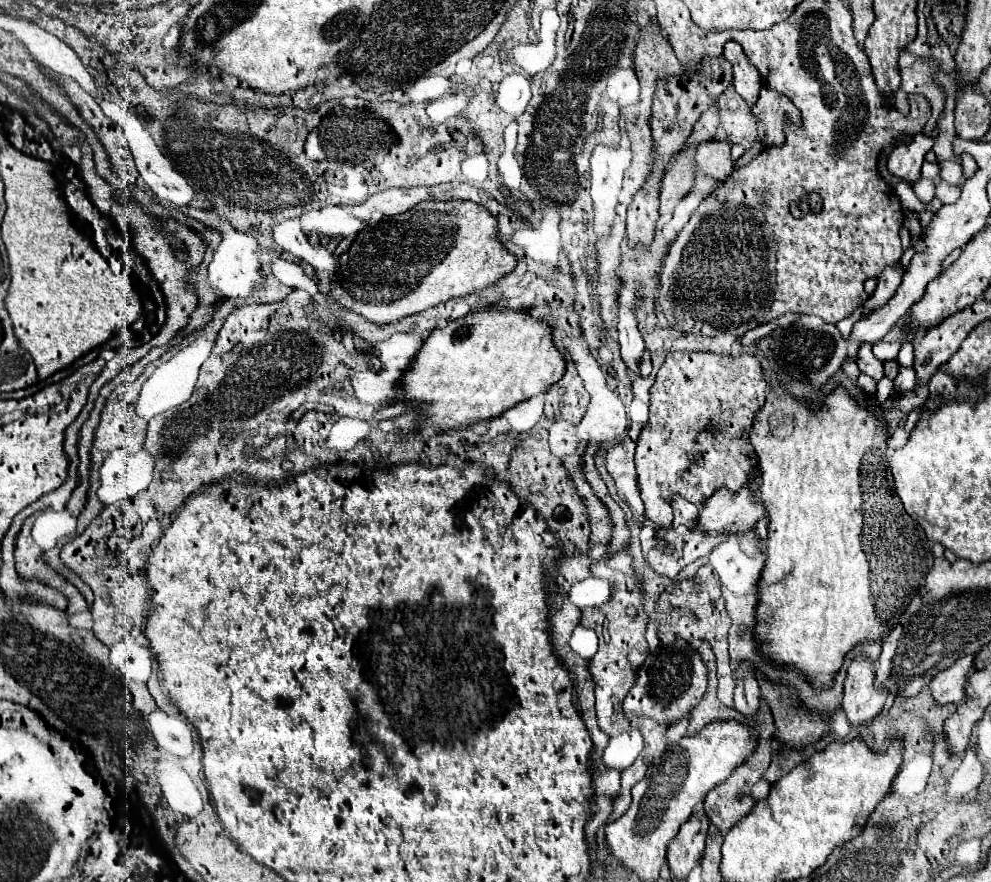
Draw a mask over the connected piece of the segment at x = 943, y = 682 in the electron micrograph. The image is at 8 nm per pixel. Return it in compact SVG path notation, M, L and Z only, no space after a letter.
M974 655L960 657L952 667L938 671L930 683L930 691L938 703L954 703L958 705L964 699L968 675L972 671Z

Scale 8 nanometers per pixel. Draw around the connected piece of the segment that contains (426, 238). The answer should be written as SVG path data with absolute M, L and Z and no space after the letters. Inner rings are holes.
M466 199L422 201L410 211L358 233L352 247L340 255L340 281L332 299L374 323L396 323L408 315L446 303L448 299L464 297L476 289L488 287L514 271L516 263L518 259L500 241L496 217L486 207Z

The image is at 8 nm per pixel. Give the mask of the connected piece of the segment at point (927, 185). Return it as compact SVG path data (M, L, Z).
M922 177L918 183L914 183L914 193L918 195L920 201L930 203L934 199L934 181Z

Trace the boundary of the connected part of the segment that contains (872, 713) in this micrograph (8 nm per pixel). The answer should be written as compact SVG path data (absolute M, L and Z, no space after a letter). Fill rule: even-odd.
M858 655L852 659L848 667L848 677L844 681L844 699L842 709L848 715L848 721L852 725L860 725L862 721L868 721L872 717L878 717L882 713L884 701L886 701L886 689L878 689L874 685L876 669L874 661L866 659L864 655Z

